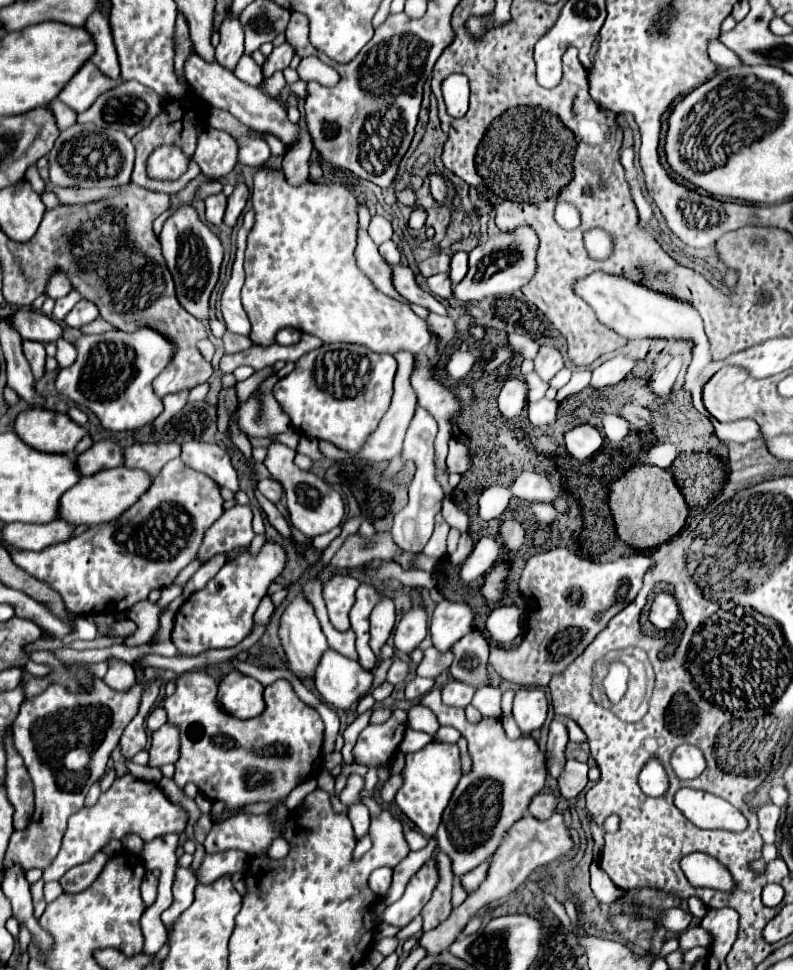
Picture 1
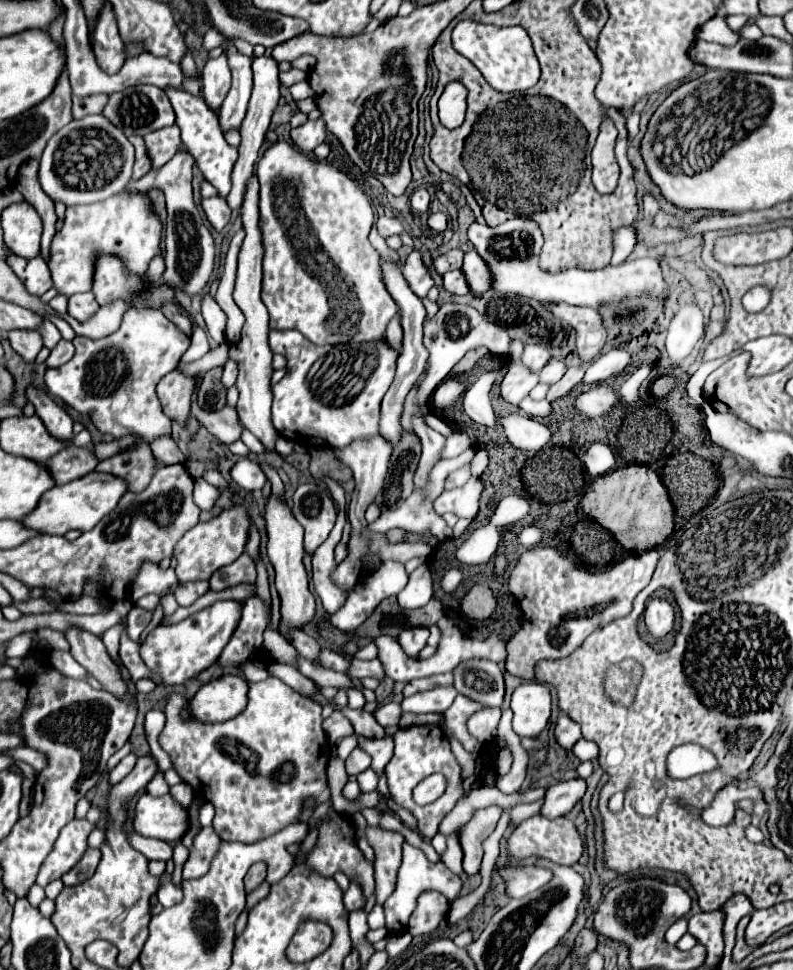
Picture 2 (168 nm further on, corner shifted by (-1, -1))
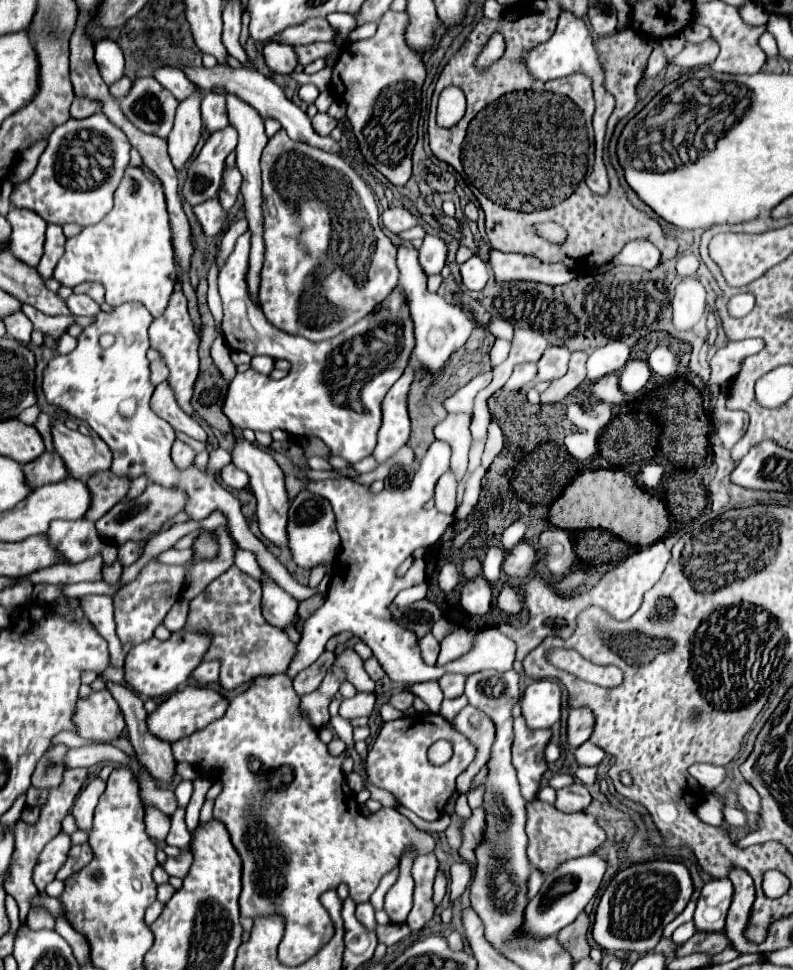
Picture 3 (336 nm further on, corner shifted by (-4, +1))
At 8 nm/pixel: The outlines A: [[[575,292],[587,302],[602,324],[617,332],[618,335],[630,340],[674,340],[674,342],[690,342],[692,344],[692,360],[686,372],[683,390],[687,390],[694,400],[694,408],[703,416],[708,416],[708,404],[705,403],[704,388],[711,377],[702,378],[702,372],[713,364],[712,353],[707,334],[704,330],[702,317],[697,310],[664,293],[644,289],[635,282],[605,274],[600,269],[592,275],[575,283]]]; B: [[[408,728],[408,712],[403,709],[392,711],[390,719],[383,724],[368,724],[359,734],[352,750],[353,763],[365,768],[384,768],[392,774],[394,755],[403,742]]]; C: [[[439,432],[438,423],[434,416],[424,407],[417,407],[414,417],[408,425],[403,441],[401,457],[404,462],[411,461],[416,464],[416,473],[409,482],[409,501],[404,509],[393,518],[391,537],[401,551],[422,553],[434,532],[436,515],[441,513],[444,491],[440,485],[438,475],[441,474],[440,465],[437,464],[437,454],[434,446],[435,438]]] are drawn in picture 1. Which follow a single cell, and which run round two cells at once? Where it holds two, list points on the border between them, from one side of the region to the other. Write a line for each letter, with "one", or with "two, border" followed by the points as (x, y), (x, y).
A: one
B: one
C: one

